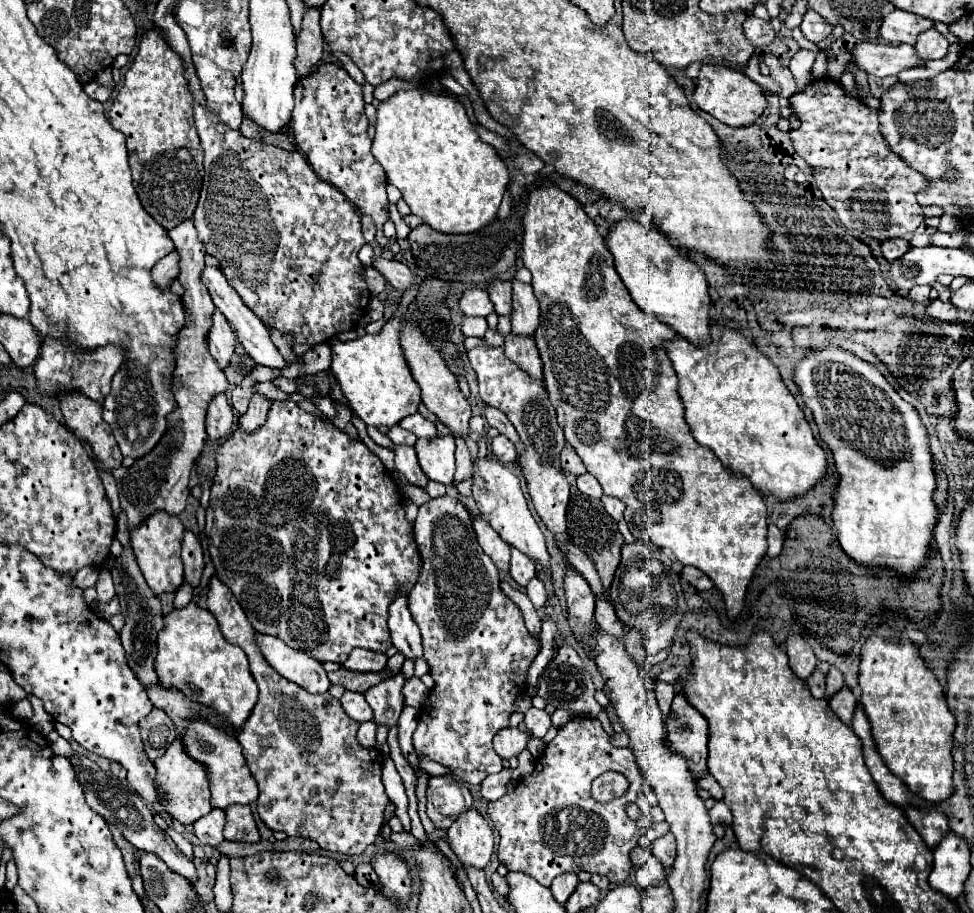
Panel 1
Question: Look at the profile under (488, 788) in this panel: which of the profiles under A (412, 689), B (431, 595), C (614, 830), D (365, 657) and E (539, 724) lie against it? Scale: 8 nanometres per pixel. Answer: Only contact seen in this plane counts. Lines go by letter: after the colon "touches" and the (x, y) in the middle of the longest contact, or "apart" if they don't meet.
A: apart
B: touches (490, 775)
C: touches (498, 798)
D: apart
E: apart

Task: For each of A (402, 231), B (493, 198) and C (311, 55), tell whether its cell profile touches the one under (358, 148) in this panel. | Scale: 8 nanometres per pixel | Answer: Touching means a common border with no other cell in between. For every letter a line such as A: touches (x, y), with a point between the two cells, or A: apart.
A: touches (388, 210)
B: touches (378, 162)
C: touches (309, 71)

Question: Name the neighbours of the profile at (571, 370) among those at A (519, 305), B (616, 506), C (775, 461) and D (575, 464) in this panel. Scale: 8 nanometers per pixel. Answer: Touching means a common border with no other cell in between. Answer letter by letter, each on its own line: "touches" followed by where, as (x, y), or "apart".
A: touches (539, 307)
B: touches (618, 499)
C: touches (690, 428)
D: touches (578, 456)

